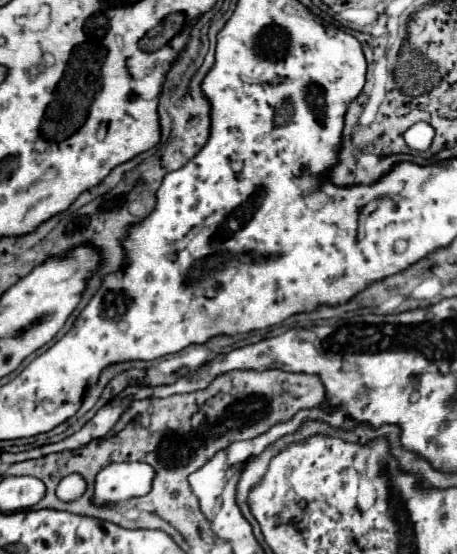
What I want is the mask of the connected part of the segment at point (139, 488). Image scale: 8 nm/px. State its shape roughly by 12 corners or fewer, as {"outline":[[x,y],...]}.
{"outline":[[146,462],[112,463],[96,476],[92,504],[106,508],[152,490]]}

